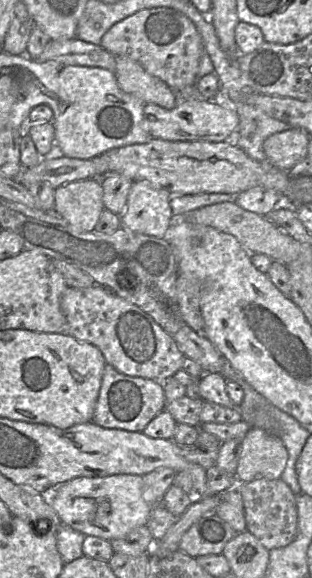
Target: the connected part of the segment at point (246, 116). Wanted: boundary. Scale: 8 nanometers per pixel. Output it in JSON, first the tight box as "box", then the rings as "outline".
{"box":[227,103,293,161],"outline":[[[227,103],[227,105],[234,108],[239,117],[238,127],[232,137],[233,144],[256,161],[267,160],[263,149],[266,138],[293,128],[288,123],[268,116],[255,106],[245,103]]]}

